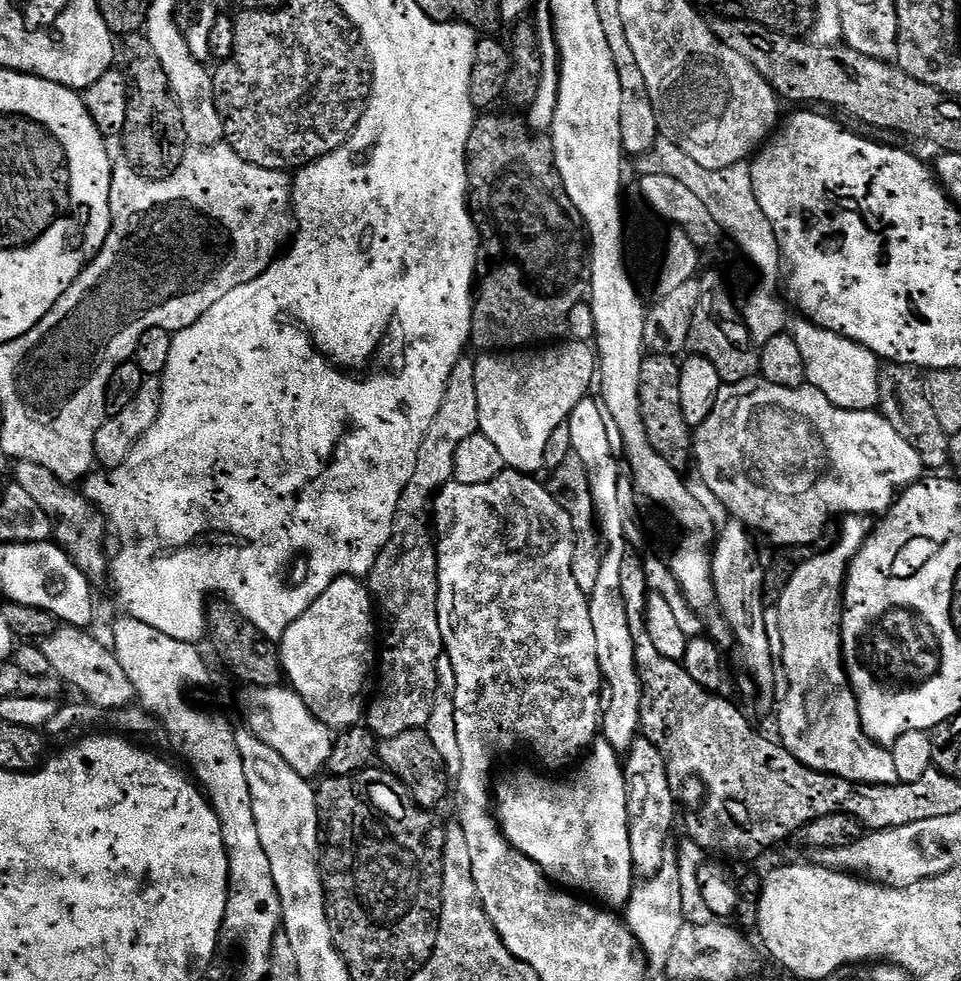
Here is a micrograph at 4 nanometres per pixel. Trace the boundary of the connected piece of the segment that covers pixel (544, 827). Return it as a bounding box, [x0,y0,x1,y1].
[494,738,634,910]

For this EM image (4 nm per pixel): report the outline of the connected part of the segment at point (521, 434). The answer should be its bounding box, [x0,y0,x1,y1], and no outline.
[475,339,598,474]

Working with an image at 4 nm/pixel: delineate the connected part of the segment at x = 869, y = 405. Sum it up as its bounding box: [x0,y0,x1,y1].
[790,318,881,410]

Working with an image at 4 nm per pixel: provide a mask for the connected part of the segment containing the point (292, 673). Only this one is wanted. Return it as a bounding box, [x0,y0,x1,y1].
[278,574,378,721]

